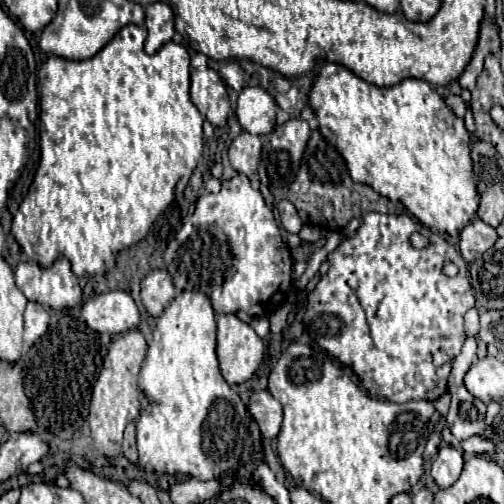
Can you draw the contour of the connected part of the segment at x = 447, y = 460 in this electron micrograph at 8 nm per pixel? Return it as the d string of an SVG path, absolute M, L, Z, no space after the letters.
M442 444L438 456L432 462L432 478L436 480L438 488L448 488L452 486L452 482L458 480L462 472L462 452Z

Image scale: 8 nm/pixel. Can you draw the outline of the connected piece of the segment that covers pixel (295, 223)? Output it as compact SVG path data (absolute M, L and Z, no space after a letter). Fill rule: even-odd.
M280 200L278 202L278 212L280 212L280 220L282 227L290 233L298 234L302 228L302 220L294 208L294 204L290 200Z

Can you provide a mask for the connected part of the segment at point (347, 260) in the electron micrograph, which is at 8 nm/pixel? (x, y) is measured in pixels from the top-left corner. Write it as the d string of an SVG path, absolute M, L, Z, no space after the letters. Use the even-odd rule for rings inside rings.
M364 214L362 226L358 232L342 242L330 256L330 268L326 276L316 284L312 300L306 310L306 330L310 338L338 358L344 366L352 368L354 374L362 380L362 386L370 396L380 396L390 402L408 402L408 400L436 400L446 392L446 378L450 374L450 360L460 352L466 334L464 334L464 314L474 306L474 292L468 280L468 266L464 258L456 252L452 244L438 232L432 232L428 226L420 224L408 214L390 216L390 214ZM412 232L420 232L432 240L430 248L416 250L410 246L408 238ZM444 260L452 260L458 266L458 274L448 278L442 274ZM444 352L448 362L434 366L432 356Z

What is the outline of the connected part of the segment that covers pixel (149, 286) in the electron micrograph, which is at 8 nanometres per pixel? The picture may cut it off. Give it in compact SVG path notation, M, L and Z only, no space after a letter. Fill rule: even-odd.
M152 270L144 280L142 280L142 304L148 310L150 316L158 318L164 308L174 300L174 286L172 278L168 278L166 270Z

